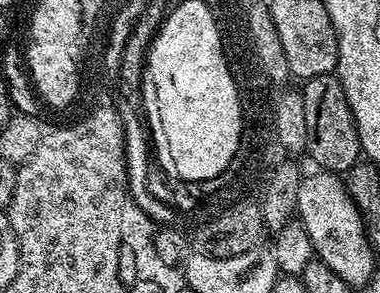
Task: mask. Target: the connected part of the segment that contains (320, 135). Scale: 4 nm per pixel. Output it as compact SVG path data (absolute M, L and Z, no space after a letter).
M336 75L316 76L304 81L303 110L307 110L307 156L314 160L318 169L344 174L357 165L363 153L355 126L353 111Z

